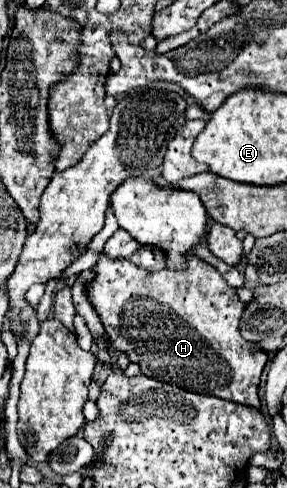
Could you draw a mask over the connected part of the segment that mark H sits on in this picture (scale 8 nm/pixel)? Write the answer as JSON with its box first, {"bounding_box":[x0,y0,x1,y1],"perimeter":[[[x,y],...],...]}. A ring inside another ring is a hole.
{"bounding_box":[85,251,267,409],"perimeter":[[[101,251],[93,265],[95,277],[87,283],[85,293],[93,309],[103,307],[95,311],[105,325],[111,345],[137,363],[143,375],[171,383],[167,373],[207,373],[203,385],[199,381],[191,385],[193,393],[215,395],[259,409],[257,387],[267,353],[239,335],[239,319],[245,305],[219,271],[197,255],[187,253],[187,267],[193,269],[151,273],[139,269],[129,259],[111,259]]]}

